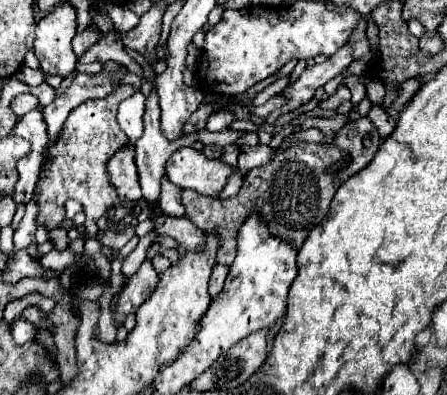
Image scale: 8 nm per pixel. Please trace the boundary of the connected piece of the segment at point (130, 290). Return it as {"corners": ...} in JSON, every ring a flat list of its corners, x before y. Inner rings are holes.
{"corners":[[145,260,141,264,141,268,123,286,123,292,121,292,121,298,117,304,115,322,123,322,123,318,129,312,135,312,151,296,151,292,155,290,157,284,159,284,159,272,151,264,151,260]]}

